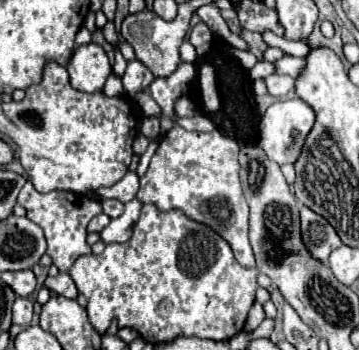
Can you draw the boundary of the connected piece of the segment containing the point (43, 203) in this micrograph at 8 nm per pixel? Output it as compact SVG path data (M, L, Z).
M29 178L23 186L23 190L19 192L17 202L27 210L27 218L43 228L45 240L47 240L47 254L51 256L51 260L59 268L59 272L67 272L79 256L91 254L91 246L87 244L87 224L93 216L101 214L99 200L93 200L85 194L67 192L67 190L53 190L53 192L41 194L35 190L35 186Z

